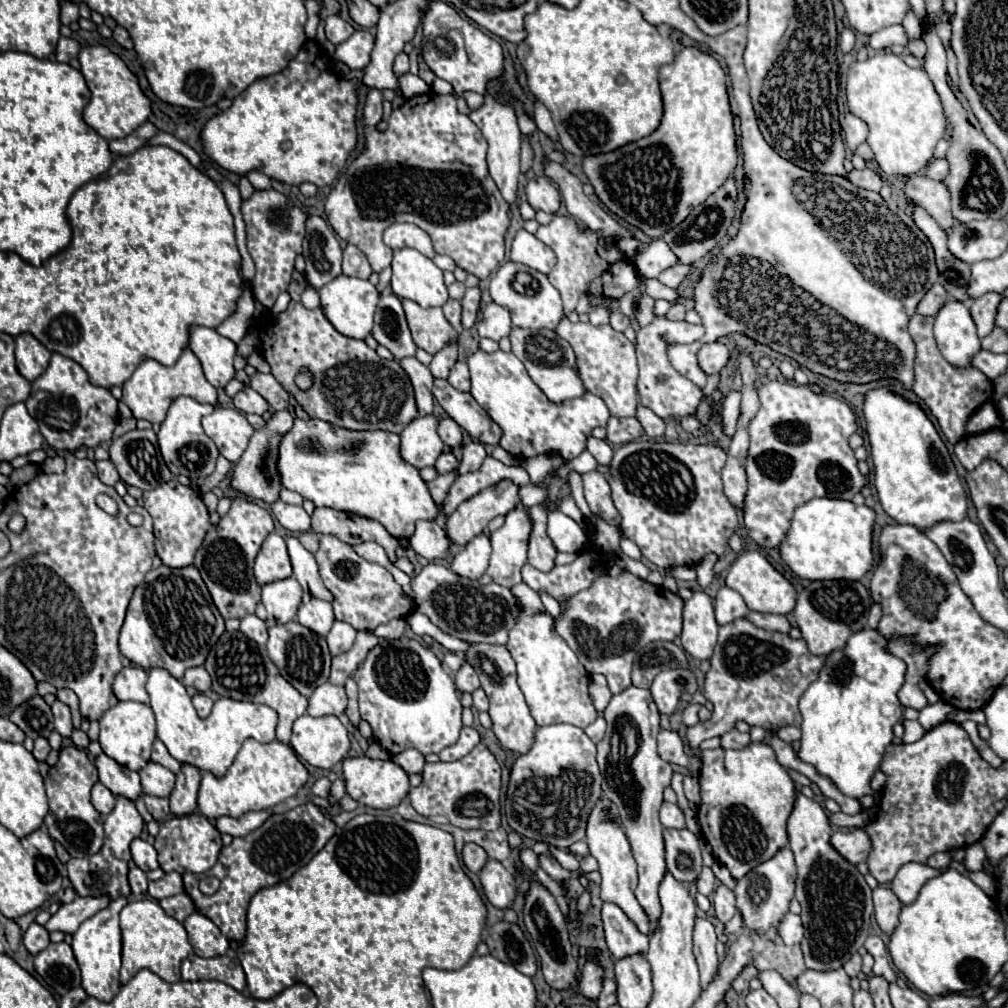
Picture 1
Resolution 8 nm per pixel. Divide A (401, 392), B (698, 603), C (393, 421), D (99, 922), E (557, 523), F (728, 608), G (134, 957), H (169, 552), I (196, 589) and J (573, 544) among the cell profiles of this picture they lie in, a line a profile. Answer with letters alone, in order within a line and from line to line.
A C
B
D
E J
F
G
H
I

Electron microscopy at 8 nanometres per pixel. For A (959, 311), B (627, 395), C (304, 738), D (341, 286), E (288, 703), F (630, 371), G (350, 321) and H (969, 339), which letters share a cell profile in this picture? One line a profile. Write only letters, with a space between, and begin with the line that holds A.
A H
B F
C
D G
E

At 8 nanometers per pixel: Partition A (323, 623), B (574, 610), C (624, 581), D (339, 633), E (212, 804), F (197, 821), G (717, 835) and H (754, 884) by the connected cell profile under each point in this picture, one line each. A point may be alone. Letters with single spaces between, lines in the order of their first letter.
A
B C
D
E
F
G
H

